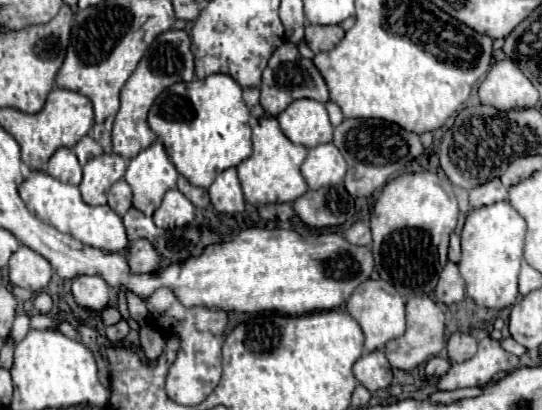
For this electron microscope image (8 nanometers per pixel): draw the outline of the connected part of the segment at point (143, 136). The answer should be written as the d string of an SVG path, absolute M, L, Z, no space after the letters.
M168 30L160 34L150 44L148 52L144 54L138 68L134 70L134 74L128 78L128 82L120 92L120 110L116 114L114 128L112 128L114 152L120 154L124 160L130 160L140 150L148 148L156 140L156 134L148 128L148 122L146 122L152 102L164 88L176 82L190 82L192 78L194 78L194 56L190 52L190 36L184 30Z

